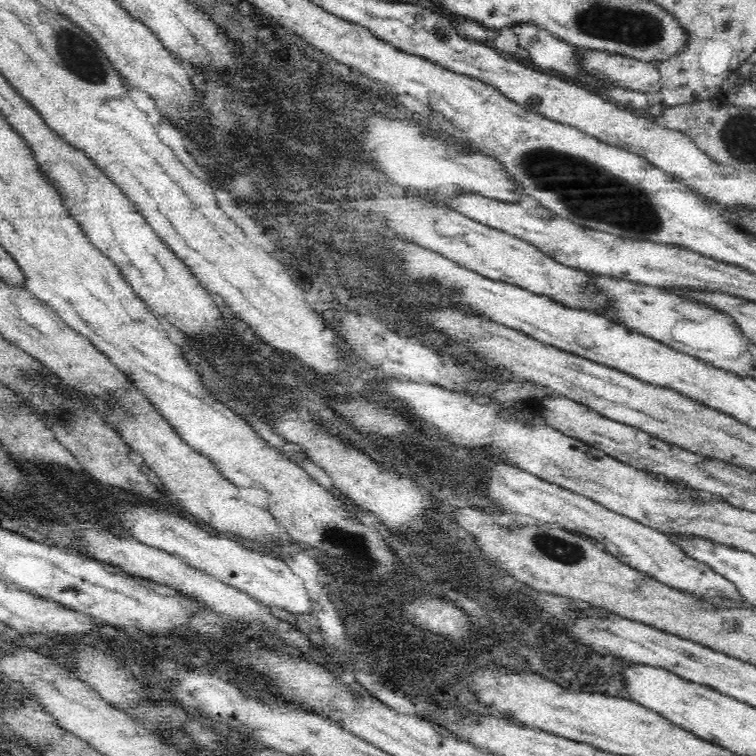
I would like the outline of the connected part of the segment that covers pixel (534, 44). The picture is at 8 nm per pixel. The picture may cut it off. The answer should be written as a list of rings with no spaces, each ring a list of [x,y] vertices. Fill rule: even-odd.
[[[518,23],[512,25],[511,29],[514,35],[518,36],[518,41],[524,50],[530,52],[536,65],[542,68],[552,68],[566,76],[578,78],[582,82],[597,84],[597,80],[585,76],[577,66],[576,46],[559,39],[536,23]]]

